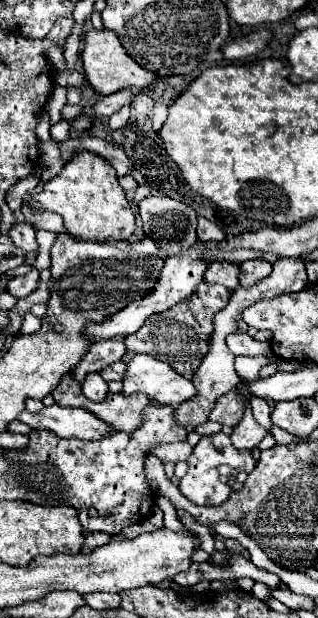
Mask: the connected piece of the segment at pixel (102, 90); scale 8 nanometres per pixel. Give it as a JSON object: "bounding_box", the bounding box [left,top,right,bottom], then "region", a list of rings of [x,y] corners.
{"bounding_box":[82,29,156,95],"region":[[[106,29],[86,31],[82,63],[84,63],[84,77],[86,77],[88,85],[100,95],[112,95],[122,89],[144,89],[156,79],[156,75],[152,75],[150,71],[144,71],[140,65],[136,65],[136,61],[120,45],[116,33],[106,31]]]}

